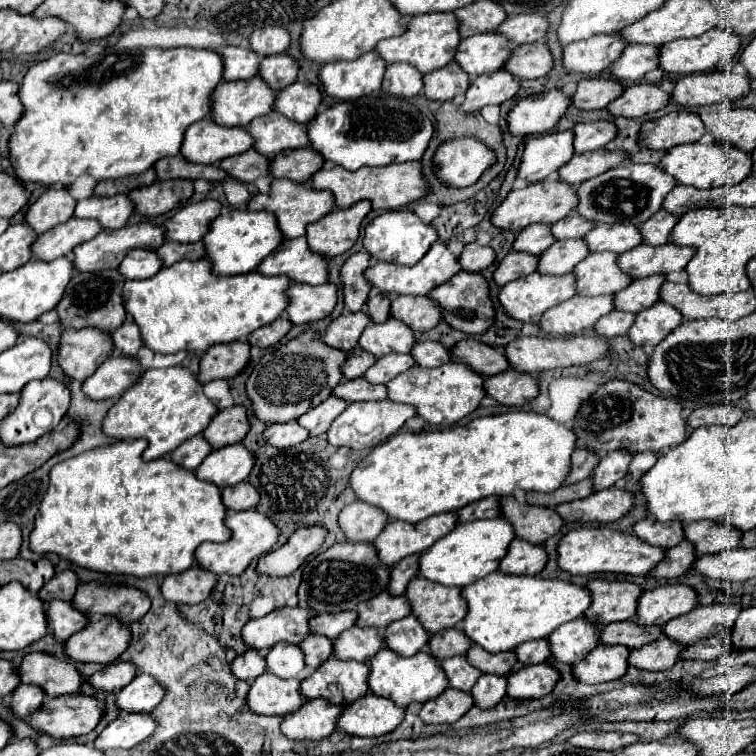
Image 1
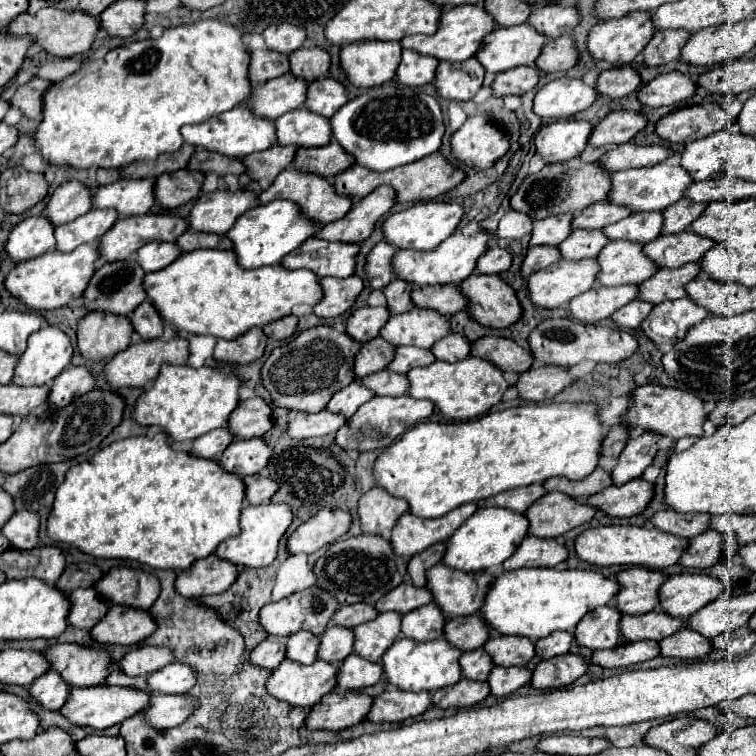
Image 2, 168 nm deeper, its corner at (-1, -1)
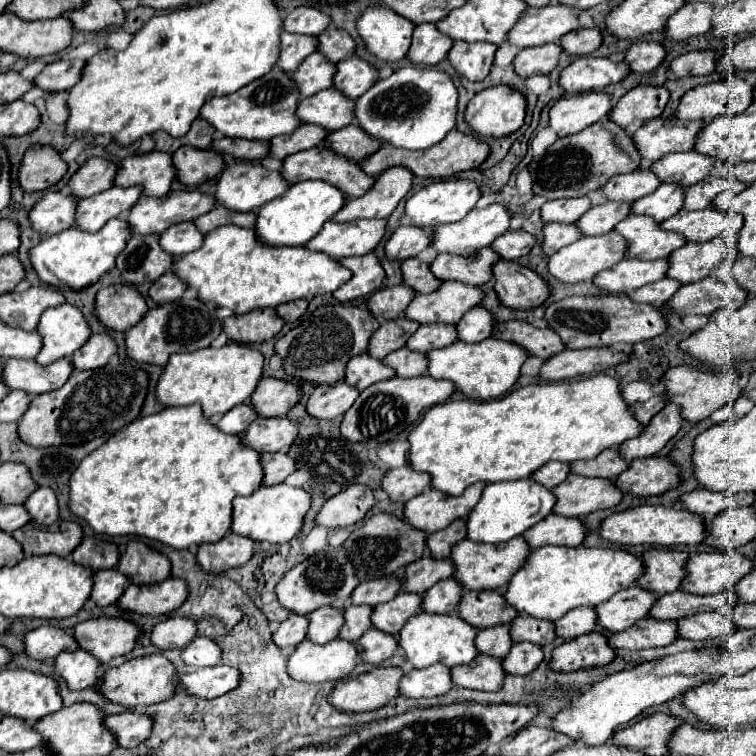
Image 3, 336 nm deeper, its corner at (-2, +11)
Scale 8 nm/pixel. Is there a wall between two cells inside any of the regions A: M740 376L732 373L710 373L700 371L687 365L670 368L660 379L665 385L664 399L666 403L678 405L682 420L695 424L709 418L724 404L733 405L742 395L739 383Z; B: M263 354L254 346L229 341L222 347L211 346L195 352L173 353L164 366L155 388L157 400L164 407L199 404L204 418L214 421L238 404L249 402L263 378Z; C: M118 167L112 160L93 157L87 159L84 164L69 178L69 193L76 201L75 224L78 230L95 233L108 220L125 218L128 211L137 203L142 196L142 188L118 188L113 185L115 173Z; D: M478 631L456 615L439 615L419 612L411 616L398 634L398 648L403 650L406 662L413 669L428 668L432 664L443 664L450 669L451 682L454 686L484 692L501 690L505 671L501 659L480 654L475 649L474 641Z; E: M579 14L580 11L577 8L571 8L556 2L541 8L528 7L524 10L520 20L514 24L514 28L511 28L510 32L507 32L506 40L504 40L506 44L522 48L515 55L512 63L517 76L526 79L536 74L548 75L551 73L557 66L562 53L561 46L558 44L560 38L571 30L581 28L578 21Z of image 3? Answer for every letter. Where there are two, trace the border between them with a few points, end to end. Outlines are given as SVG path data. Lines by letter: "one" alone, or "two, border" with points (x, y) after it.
A: one
B: one
C: two, border (113, 185), (99, 193), (77, 200)
D: two, border (477, 652), (471, 661), (449, 668)
E: two, border (557, 43), (548, 42), (522, 49)

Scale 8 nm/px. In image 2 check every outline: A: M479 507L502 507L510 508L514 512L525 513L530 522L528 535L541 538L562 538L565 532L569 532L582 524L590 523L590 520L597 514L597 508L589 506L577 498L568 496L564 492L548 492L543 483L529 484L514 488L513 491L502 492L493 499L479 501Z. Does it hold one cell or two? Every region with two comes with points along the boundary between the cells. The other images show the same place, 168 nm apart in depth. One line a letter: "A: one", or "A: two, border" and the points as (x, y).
A: two, border (549, 493), (536, 500), (526, 512)

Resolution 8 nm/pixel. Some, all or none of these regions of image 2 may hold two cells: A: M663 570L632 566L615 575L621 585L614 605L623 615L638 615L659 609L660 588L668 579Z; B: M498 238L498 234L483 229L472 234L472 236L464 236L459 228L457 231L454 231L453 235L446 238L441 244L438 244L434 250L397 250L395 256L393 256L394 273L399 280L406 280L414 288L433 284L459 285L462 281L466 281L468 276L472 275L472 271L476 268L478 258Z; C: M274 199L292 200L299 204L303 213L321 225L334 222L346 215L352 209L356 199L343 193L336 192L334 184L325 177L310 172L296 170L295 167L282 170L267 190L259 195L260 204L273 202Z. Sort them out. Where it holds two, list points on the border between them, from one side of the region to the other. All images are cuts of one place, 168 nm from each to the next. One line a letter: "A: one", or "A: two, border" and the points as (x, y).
A: one
B: one
C: one

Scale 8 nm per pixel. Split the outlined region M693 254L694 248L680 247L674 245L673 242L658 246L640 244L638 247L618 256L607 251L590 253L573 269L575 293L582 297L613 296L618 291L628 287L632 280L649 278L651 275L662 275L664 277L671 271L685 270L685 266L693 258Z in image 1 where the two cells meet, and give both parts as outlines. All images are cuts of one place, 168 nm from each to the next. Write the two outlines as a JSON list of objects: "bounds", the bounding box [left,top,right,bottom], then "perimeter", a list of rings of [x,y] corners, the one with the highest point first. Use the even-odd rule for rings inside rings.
[{"bounds":[617,242,694,280],"perimeter":[[[673,242],[665,245],[638,247],[618,255],[617,265],[631,280],[649,278],[651,275],[667,276],[685,270],[693,258],[694,248],[680,247]]]},{"bounds":[575,251,632,297],"perimeter":[[[604,251],[590,253],[575,265],[575,293],[582,297],[616,295],[632,280],[617,265],[618,256]]]}]

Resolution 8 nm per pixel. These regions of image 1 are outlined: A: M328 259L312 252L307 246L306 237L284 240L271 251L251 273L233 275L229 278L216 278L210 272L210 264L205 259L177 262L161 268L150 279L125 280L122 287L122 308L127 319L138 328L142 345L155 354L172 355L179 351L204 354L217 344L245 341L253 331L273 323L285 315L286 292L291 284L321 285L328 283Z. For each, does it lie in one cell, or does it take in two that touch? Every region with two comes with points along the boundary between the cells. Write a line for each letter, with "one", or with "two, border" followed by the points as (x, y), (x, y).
A: two, border (254, 270), (262, 275), (283, 275), (291, 283)

